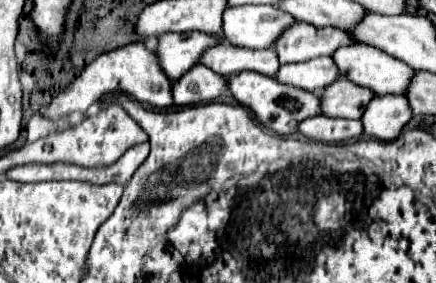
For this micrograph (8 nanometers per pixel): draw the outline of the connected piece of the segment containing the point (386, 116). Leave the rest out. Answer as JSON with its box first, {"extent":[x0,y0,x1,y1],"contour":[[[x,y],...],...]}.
{"extent":[360,94,412,140],"contour":[[[376,94],[374,100],[366,104],[360,120],[366,136],[378,138],[378,140],[394,140],[410,118],[412,118],[412,112],[406,102],[406,96]]]}

